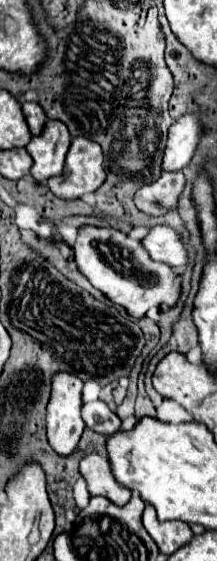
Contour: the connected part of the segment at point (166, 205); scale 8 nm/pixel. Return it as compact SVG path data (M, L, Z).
M163 171L155 183L145 185L135 193L135 205L147 215L165 215L171 207L177 205L177 197L183 187L183 171Z

